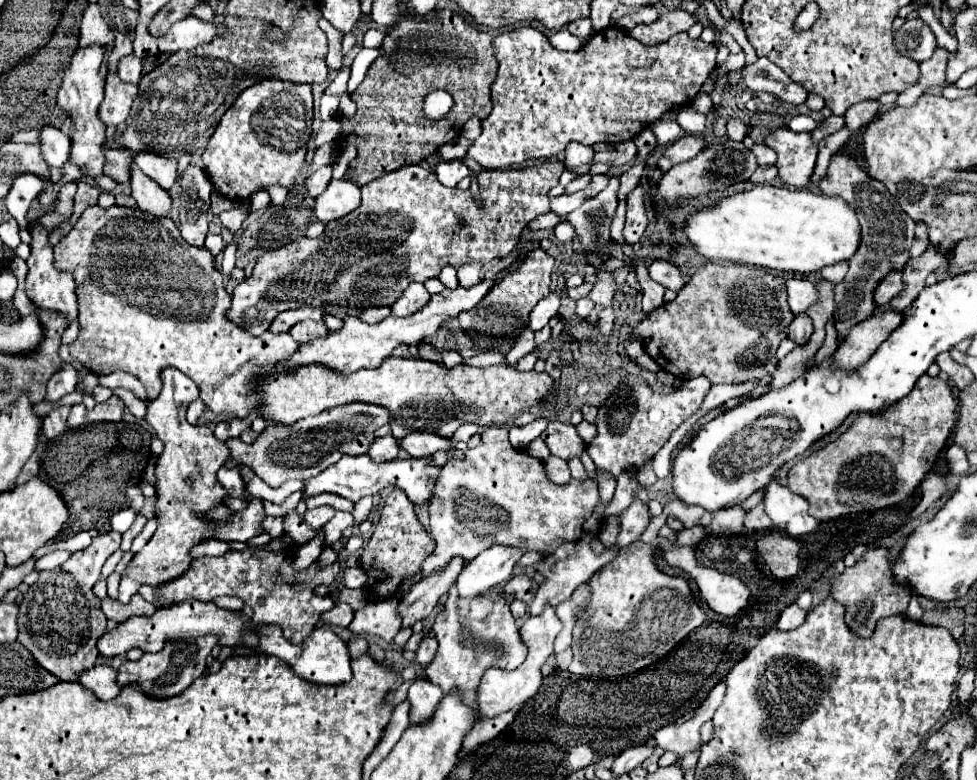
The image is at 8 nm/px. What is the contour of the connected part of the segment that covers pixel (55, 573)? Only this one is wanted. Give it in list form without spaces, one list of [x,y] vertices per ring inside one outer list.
[[[119,532],[99,534],[89,548],[75,552],[63,566],[59,566],[55,570],[41,570],[39,580],[29,586],[27,594],[23,596],[23,600],[19,604],[19,616],[17,616],[19,638],[17,640],[33,654],[33,658],[45,670],[59,676],[61,680],[79,682],[79,674],[95,666],[95,658],[99,656],[97,640],[107,632],[107,618],[101,610],[101,600],[93,592],[93,584],[101,576],[101,566],[119,548],[119,544],[121,544]]]

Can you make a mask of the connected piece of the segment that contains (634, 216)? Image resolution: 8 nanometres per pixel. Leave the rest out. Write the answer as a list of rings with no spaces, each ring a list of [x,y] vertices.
[[[639,182],[633,192],[627,196],[627,214],[625,214],[625,242],[635,244],[643,236],[647,226],[647,208],[645,208],[645,188]]]

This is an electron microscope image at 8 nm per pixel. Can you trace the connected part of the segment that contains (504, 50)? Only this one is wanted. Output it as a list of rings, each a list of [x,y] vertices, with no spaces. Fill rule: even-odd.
[[[521,26],[493,38],[493,54],[499,64],[497,78],[491,86],[493,112],[483,120],[483,132],[469,146],[467,156],[485,168],[503,170],[529,158],[551,158],[563,152],[573,140],[591,146],[595,142],[617,144],[635,138],[661,114],[693,102],[709,72],[715,68],[717,46],[701,38],[695,40],[687,32],[671,36],[657,46],[645,46],[625,30],[609,26],[593,34],[581,50],[561,52],[537,28]]]

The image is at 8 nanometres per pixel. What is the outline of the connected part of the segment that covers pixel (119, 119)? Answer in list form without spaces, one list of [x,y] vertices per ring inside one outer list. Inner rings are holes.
[[[117,74],[109,76],[105,82],[105,100],[99,106],[99,118],[103,124],[119,126],[131,114],[133,102],[137,98],[137,86],[125,84]]]

